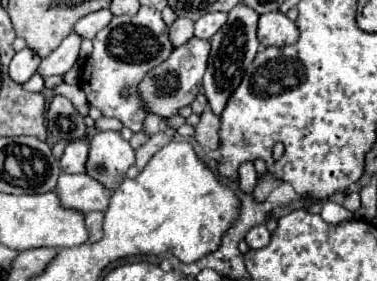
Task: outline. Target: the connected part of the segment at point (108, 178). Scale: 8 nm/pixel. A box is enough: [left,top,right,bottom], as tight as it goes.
[87,132,135,190]

